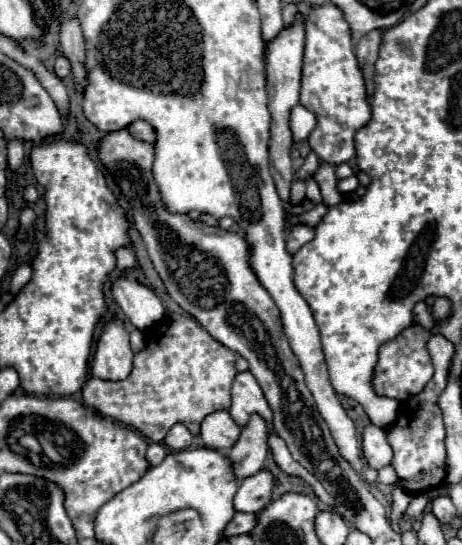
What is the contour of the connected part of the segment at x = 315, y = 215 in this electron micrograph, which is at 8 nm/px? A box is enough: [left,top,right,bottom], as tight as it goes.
[289,204,327,226]

